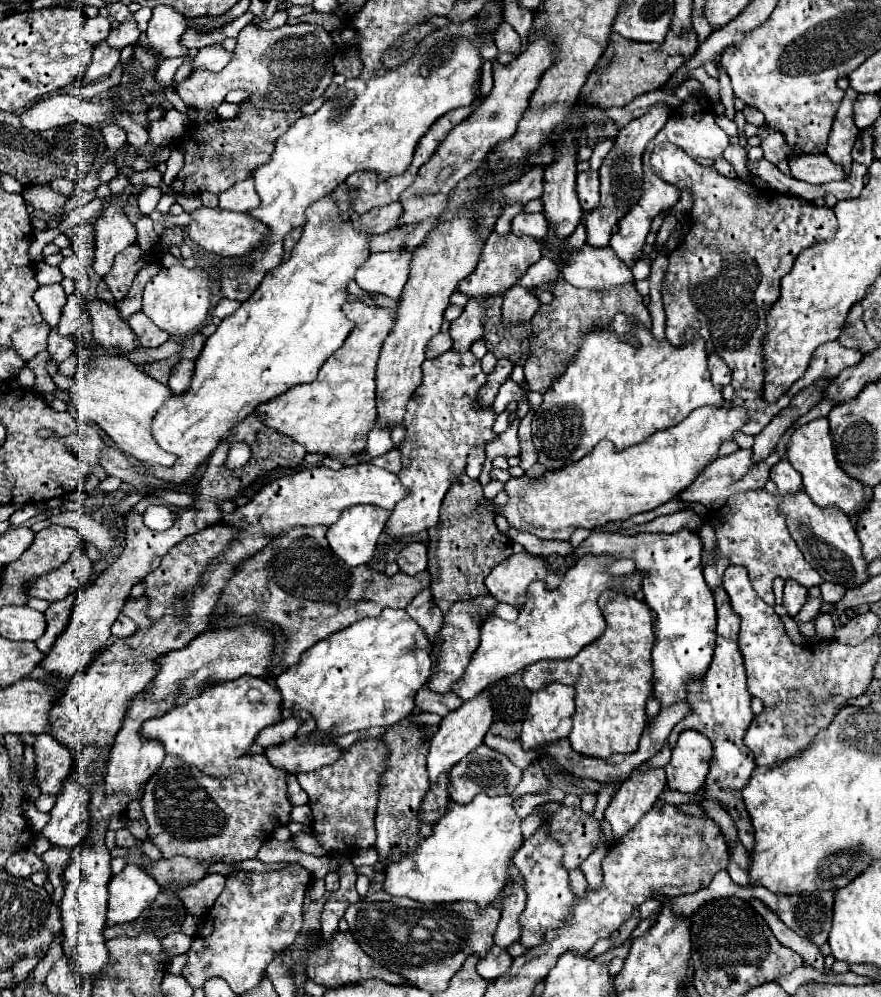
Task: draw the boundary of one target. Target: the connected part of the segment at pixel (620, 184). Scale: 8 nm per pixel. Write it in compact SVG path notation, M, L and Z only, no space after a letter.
M657 102L649 108L649 112L641 118L631 120L627 126L623 126L615 138L615 144L611 148L611 152L605 156L601 168L599 168L599 178L601 178L601 204L597 208L597 212L583 212L583 220L589 228L589 240L587 244L593 248L605 248L609 246L613 228L617 226L617 222L629 212L629 208L633 204L637 204L637 200L643 194L643 152L649 140L653 140L657 136L657 132L665 126L665 122L669 120L671 108L665 102Z

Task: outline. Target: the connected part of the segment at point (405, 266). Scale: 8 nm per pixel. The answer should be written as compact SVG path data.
M393 250L393 252L375 252L369 256L365 266L357 270L355 282L367 292L381 292L389 298L397 298L407 284L409 264L413 250Z

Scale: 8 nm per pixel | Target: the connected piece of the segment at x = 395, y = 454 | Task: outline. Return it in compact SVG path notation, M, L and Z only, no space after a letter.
M395 448L395 450L387 452L385 456L371 460L371 464L375 464L375 466L381 466L381 468L385 468L385 470L393 472L393 474L399 474L399 470L401 470L401 466L403 466L403 460L401 460L401 452Z

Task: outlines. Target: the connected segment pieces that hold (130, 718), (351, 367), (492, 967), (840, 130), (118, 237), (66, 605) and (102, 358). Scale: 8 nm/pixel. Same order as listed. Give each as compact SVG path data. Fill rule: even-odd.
M141 700L141 704L133 704L133 708L127 710L125 720L121 730L117 732L115 744L111 748L109 760L107 760L107 774L105 774L105 794L119 794L125 792L131 800L139 798L139 788L143 788L147 784L147 780L161 768L163 760L165 760L165 750L161 748L161 744L157 742L149 742L149 740L141 740L139 736L139 728L145 720L149 718L157 718L165 712L169 712L173 708L173 704L145 704Z
M347 302L345 314L355 322L345 344L327 360L319 376L311 384L293 386L287 392L259 404L259 420L271 428L279 428L293 436L307 452L325 452L329 456L349 458L367 444L367 432L375 426L375 388L373 376L379 350L395 326L391 308L367 306L363 302Z
M493 946L493 948L489 948L487 956L477 964L477 972L485 980L495 980L511 968L511 962L513 962L513 958L507 954L507 950Z
M853 88L845 90L845 98L841 100L841 106L835 114L835 122L829 134L829 142L827 142L827 156L833 162L841 162L845 164L845 168L851 168L851 150L855 146L855 140L859 136L859 128L855 126L855 114L853 114L853 104L857 100L859 92L855 92Z
M123 166L123 170L109 182L109 206L103 208L99 220L95 222L95 262L93 270L99 276L105 276L109 272L109 266L113 264L115 254L123 252L127 246L135 242L135 226L129 222L129 218L123 212L121 196L129 182L129 174L125 174L129 166Z
M76 592L69 594L69 598L61 600L61 604L51 604L45 612L45 620L47 620L47 630L45 634L35 642L37 648L47 654L49 648L53 648L55 640L59 638L59 634L65 630L65 626L69 624L69 618L71 618L71 610L73 610L73 604L76 599Z
M97 348L95 354L97 356L89 364L77 370L75 386L71 388L71 400L77 408L79 420L99 424L123 452L135 456L137 460L171 468L177 462L177 456L161 450L151 434L153 416L165 404L165 400L173 396L169 386L153 380L137 364L125 358L103 354L101 348Z

